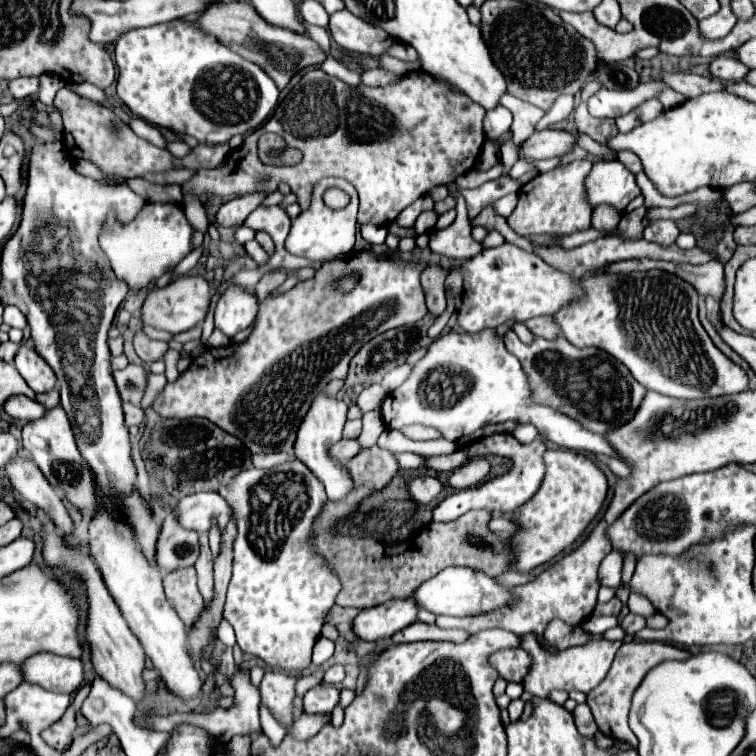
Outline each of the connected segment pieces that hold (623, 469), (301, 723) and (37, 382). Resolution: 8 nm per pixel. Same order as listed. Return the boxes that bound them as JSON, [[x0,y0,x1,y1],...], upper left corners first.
[[594,454,630,478],[292,714,332,740],[14,342,56,392]]

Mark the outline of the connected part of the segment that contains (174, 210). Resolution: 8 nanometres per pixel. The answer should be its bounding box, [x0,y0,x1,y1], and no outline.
[100,204,192,290]

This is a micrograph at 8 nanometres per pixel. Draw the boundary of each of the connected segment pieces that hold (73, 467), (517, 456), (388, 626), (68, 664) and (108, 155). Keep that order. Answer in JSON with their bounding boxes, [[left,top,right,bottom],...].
[[22,406,98,518],[424,434,546,522],[352,600,418,642],[20,652,84,694],[53,88,230,178]]

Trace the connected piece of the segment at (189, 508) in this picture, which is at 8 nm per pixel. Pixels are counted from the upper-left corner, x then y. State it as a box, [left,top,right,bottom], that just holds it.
[174,492,230,532]

